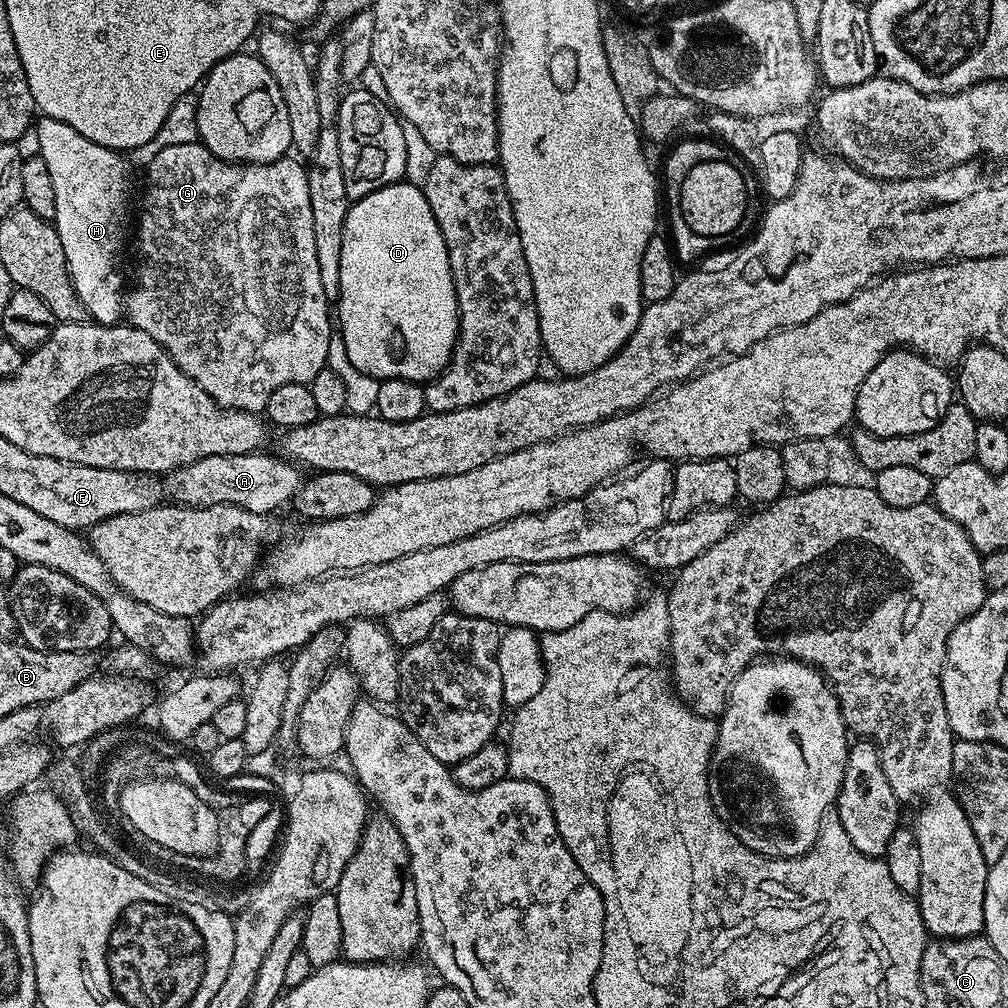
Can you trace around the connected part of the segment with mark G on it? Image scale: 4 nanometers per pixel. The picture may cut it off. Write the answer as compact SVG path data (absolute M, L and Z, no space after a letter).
M193 142L193 144L168 144L165 148L160 148L152 156L152 161L148 164L148 177L144 180L144 201L140 204L140 225L135 225L134 236L136 232L136 285L129 287L126 292L126 320L131 327L142 330L158 342L170 354L170 358L210 398L214 398L216 404L224 408L233 408L239 412L263 413L270 402L270 394L278 390L278 386L286 386L286 382L298 382L299 384L311 385L314 374L318 374L328 363L328 351L330 350L330 334L334 330L334 316L328 313L330 302L326 298L326 290L322 290L322 278L318 275L318 253L314 247L314 218L310 211L310 186L308 185L307 167L299 159L291 155L281 156L279 160L269 164L245 164L243 162L233 162L230 160L219 160L215 154L210 151L205 144Z

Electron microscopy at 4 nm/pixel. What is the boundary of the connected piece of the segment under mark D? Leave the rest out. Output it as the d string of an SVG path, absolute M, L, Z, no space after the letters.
M407 182L387 184L385 188L379 188L366 194L349 207L346 214L346 230L342 230L342 270L340 271L338 307L340 307L338 331L346 342L346 354L350 354L350 362L354 362L354 366L358 366L358 370L362 370L362 374L370 374L379 381L402 378L403 380L427 382L435 380L448 365L456 345L456 337L460 335L460 311L452 281L450 262L446 254L446 242L442 238L442 230L438 230L438 222L434 222L434 214L426 202L423 187Z

